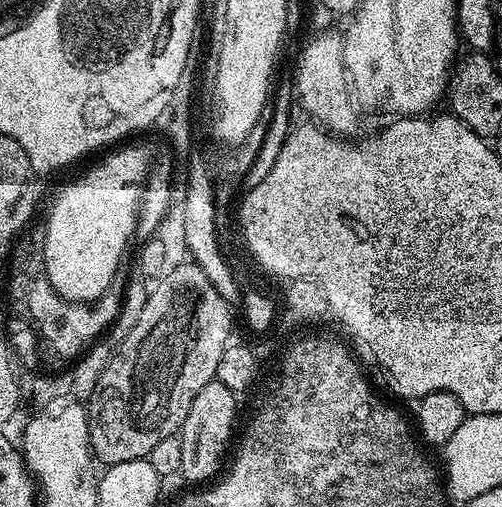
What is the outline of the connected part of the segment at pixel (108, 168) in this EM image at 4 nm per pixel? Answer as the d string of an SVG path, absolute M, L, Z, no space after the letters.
M132 145L112 153L101 165L96 165L85 177L72 181L56 197L48 213L48 226L43 226L44 270L58 295L68 301L96 301L104 294L106 287L117 280L120 260L128 249L128 240L133 240L139 207L148 178L150 164L149 150Z

